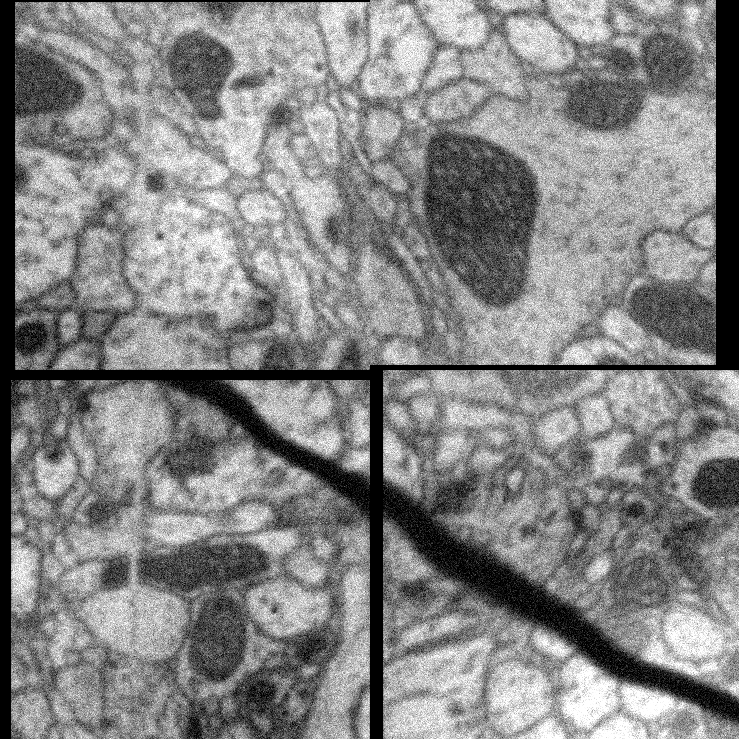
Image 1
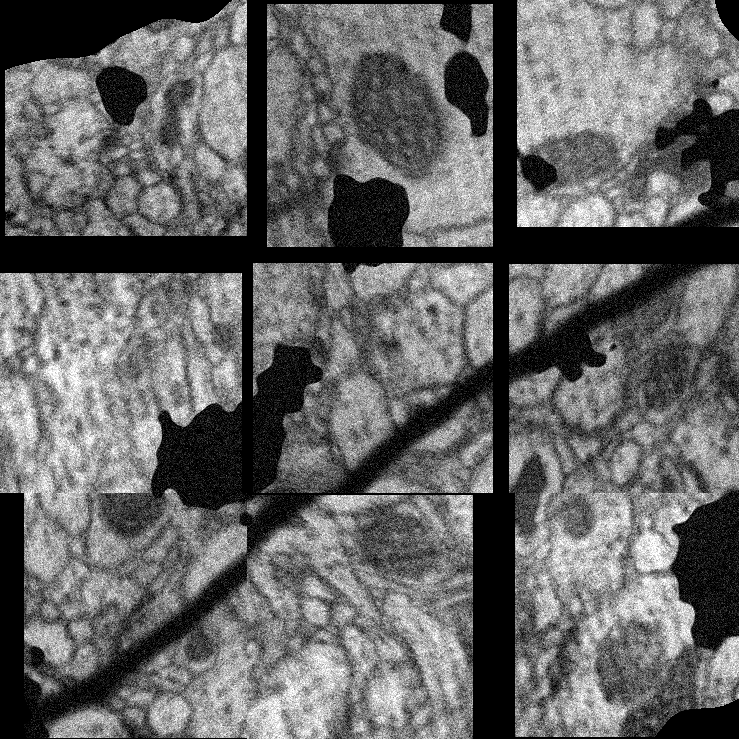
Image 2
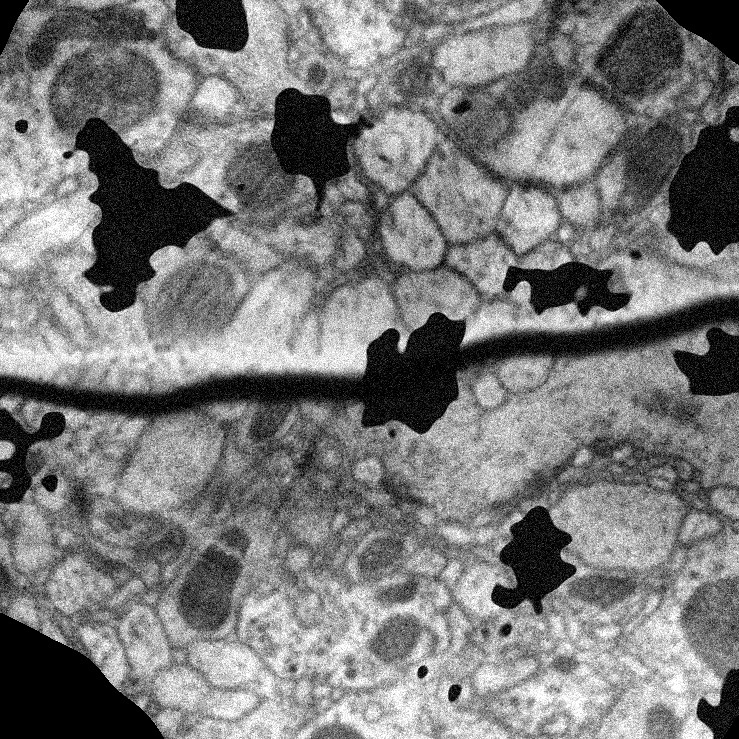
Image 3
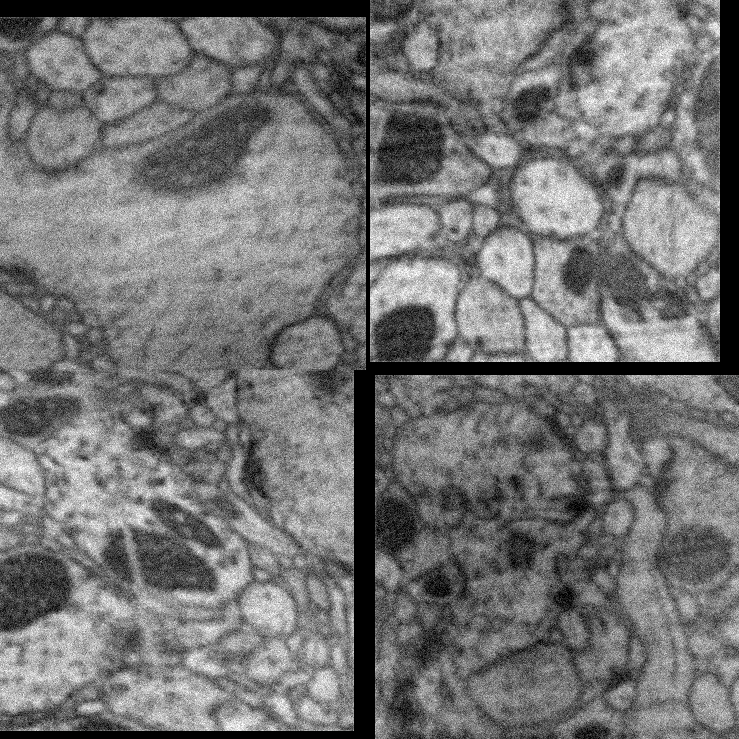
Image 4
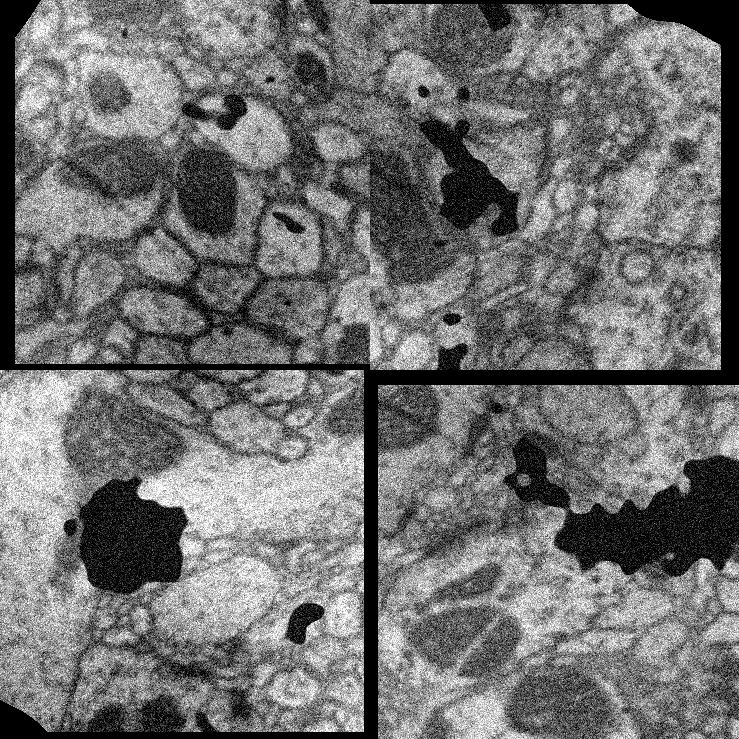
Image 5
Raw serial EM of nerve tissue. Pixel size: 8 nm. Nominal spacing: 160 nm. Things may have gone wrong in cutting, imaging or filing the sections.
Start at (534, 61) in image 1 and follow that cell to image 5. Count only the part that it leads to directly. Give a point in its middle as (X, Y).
(162, 311)

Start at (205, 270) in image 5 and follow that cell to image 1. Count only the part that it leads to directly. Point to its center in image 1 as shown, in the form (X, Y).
(592, 694)

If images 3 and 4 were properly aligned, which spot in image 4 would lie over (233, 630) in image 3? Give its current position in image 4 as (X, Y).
(37, 443)

